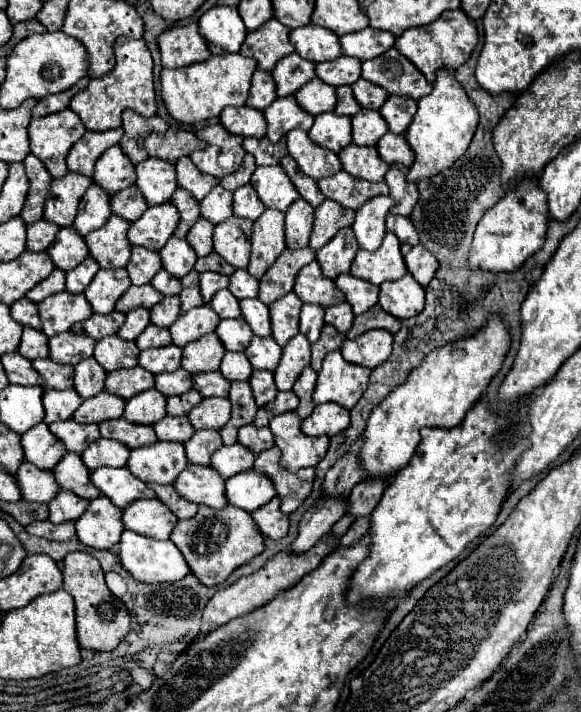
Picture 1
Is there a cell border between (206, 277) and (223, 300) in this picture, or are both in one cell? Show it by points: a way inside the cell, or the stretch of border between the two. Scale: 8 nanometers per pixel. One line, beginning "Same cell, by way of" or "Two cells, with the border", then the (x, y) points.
Two cells, with the border (209, 305), (211, 303), (211, 300), (213, 299), (213, 296), (215, 296), (215, 294), (219, 290), (228, 289)

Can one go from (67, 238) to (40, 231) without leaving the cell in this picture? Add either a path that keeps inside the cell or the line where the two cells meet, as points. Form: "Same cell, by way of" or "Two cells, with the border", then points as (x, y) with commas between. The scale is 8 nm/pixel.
Two cells, with the border (47, 251), (47, 248), (49, 248), (49, 246), (51, 246), (51, 244), (55, 241), (55, 238), (59, 233), (60, 227)

